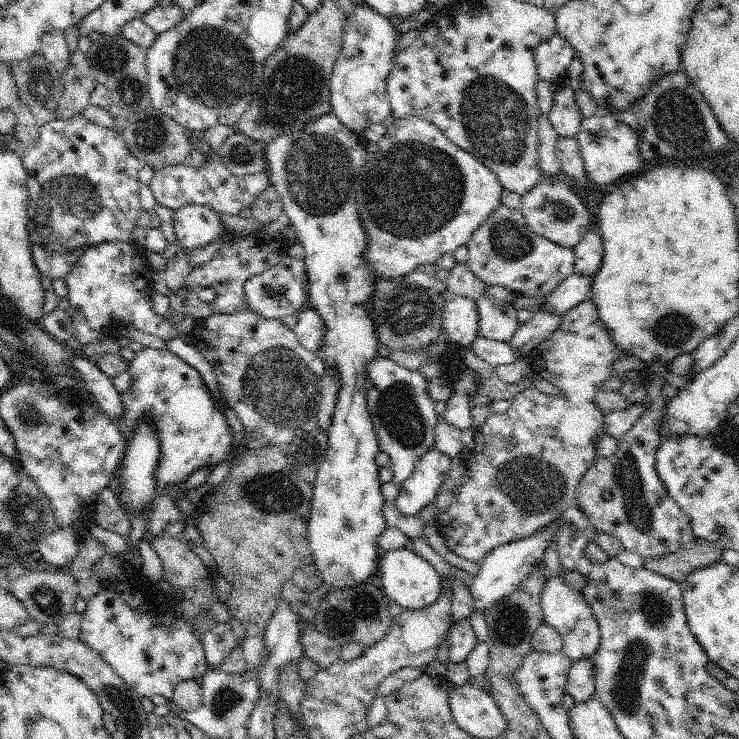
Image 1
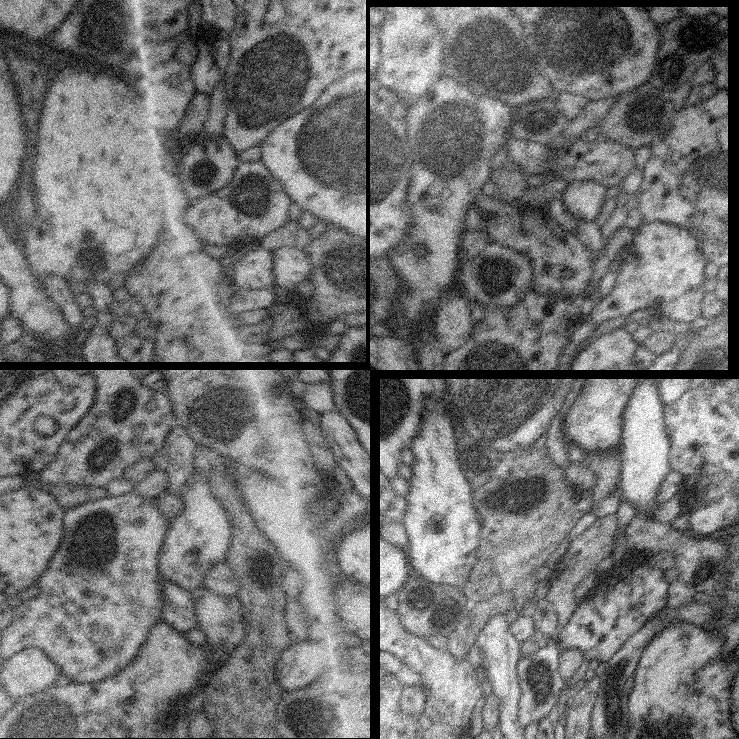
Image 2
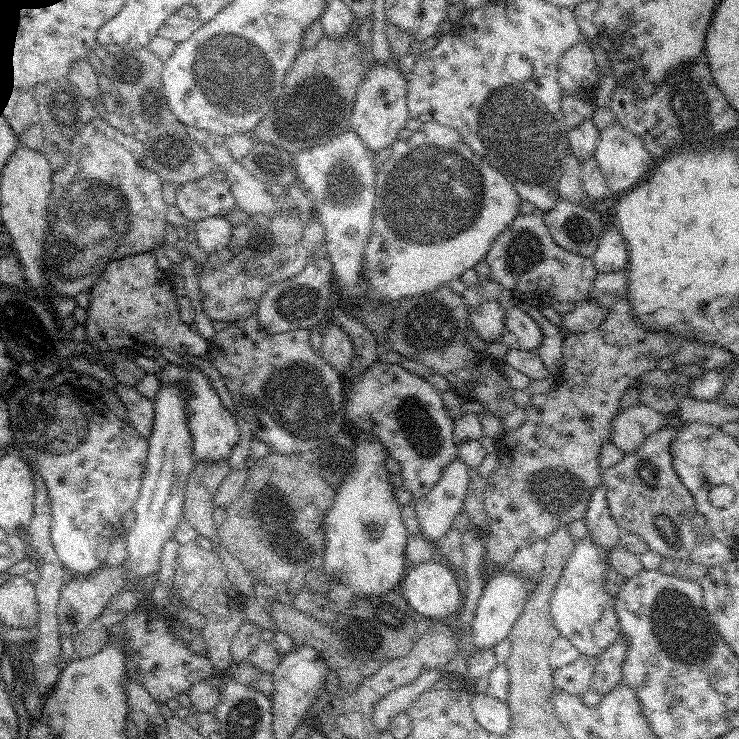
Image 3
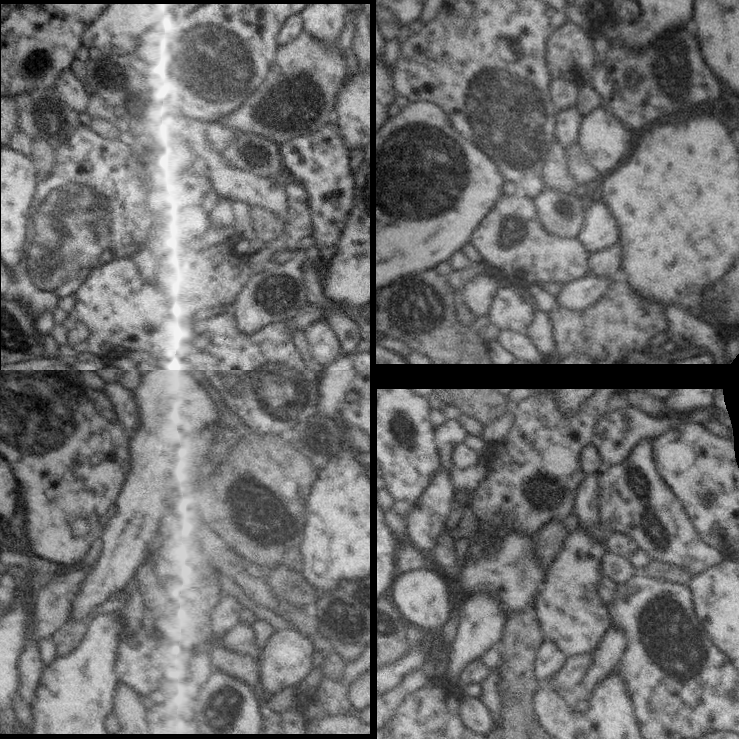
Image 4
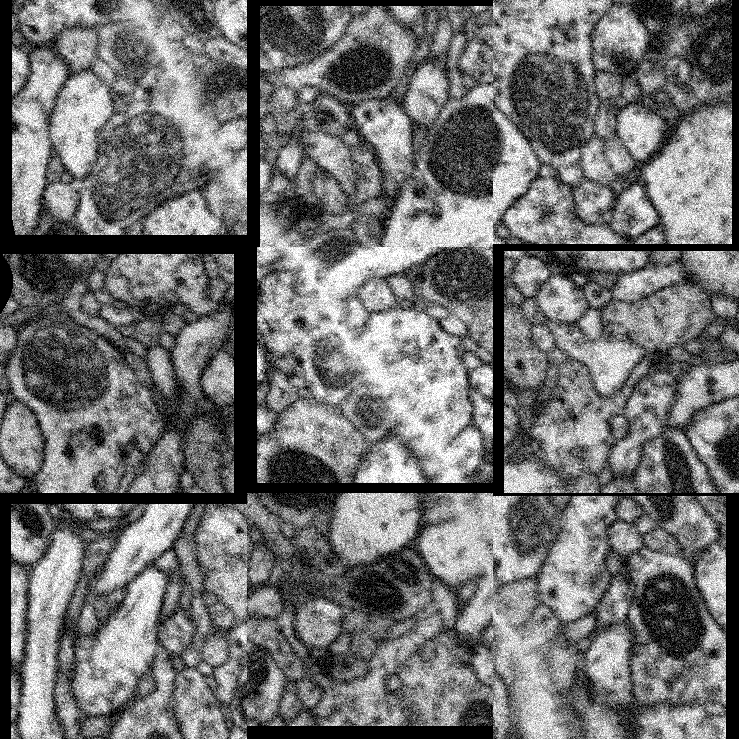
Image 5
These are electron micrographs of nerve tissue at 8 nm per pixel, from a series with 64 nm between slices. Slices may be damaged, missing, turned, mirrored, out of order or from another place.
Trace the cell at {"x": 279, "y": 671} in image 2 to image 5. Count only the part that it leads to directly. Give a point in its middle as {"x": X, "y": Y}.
{"x": 490, "y": 670}

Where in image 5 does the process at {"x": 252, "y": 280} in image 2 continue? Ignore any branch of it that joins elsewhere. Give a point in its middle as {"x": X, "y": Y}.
{"x": 562, "y": 300}

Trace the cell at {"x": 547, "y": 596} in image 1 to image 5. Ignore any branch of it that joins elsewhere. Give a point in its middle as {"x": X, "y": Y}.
{"x": 574, "y": 578}

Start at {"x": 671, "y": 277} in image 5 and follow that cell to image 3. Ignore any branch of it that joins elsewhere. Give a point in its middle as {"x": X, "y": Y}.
{"x": 588, "y": 316}

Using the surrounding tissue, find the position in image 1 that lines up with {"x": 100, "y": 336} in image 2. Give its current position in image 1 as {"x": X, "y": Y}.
{"x": 656, "y": 402}

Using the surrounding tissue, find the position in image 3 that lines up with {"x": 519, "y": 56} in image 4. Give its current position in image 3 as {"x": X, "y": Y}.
{"x": 532, "y": 77}

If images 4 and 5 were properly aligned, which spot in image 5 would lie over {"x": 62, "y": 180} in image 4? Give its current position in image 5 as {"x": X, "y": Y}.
{"x": 136, "y": 108}

